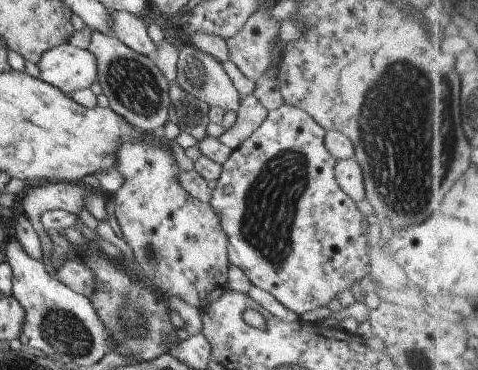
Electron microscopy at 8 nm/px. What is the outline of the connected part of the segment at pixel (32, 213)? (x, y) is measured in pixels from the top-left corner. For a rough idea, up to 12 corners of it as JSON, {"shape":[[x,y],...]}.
{"shape":[[74,182],[30,184],[18,203],[36,233],[48,275],[52,242],[41,214],[84,209],[84,192]]}

